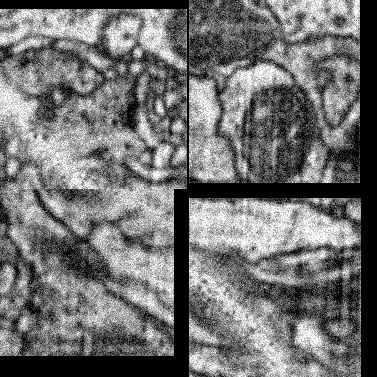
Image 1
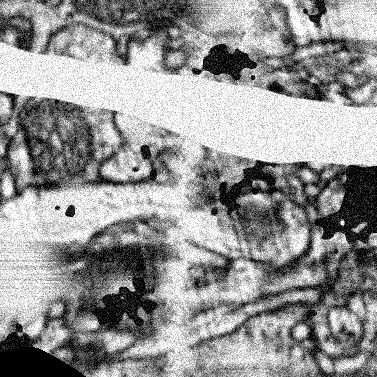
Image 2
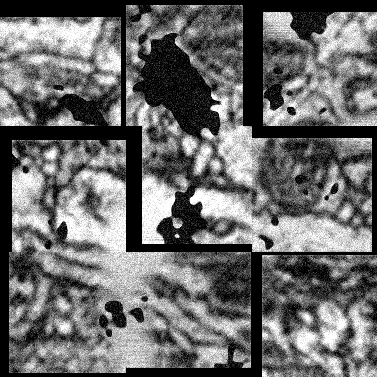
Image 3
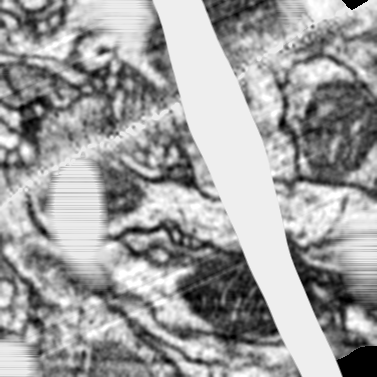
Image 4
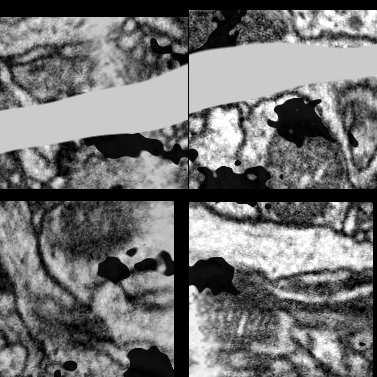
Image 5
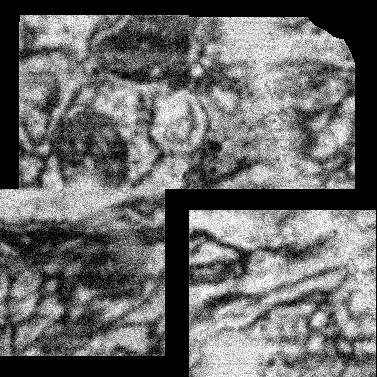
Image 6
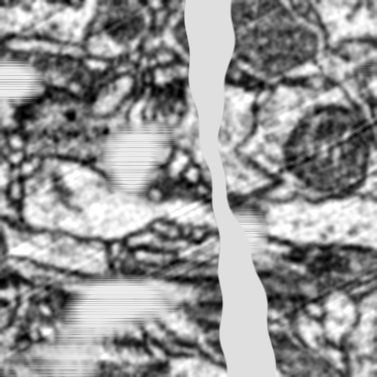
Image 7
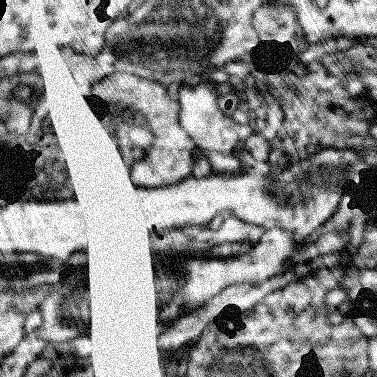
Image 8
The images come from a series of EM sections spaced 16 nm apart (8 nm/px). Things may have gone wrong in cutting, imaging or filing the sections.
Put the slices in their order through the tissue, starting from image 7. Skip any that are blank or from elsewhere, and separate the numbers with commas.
7, 3, 6, 2, 8, 5, 1, 4

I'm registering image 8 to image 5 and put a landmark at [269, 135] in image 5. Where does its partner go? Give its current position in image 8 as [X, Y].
[151, 115]

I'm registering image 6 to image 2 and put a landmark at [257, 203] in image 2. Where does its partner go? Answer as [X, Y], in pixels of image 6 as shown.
[257, 176]

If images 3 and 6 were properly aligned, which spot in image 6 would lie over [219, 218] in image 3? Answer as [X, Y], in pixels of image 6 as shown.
[146, 195]

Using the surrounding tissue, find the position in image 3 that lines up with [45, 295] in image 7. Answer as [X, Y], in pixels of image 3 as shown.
[64, 290]

